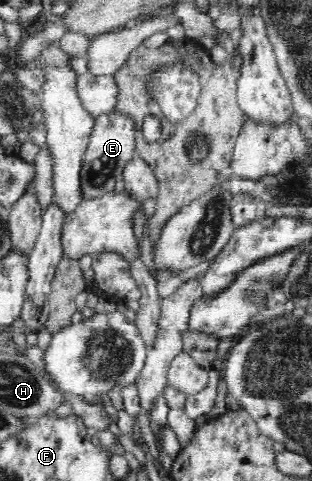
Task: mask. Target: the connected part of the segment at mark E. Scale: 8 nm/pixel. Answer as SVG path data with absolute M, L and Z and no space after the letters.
M128 112L100 114L94 121L94 131L90 135L90 145L82 157L82 192L84 199L94 199L116 189L116 183L122 181L126 165L137 156L136 122Z

